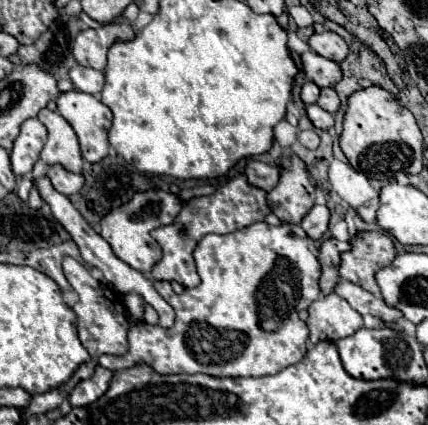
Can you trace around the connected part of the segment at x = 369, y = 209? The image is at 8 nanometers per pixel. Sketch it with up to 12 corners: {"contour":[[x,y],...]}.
{"contour":[[369,199],[357,211],[367,223],[373,223],[379,199]]}

